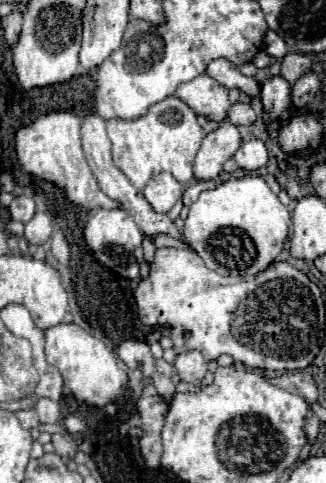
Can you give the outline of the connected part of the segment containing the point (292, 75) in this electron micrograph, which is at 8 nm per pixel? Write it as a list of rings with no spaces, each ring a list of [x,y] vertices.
[[[286,53],[286,57],[282,59],[282,77],[288,79],[290,83],[294,83],[298,77],[302,77],[304,73],[310,71],[310,57],[304,53]]]

